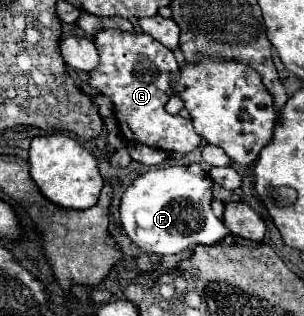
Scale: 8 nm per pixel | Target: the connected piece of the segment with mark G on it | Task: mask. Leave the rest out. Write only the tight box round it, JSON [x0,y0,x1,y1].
[87,28,201,152]

